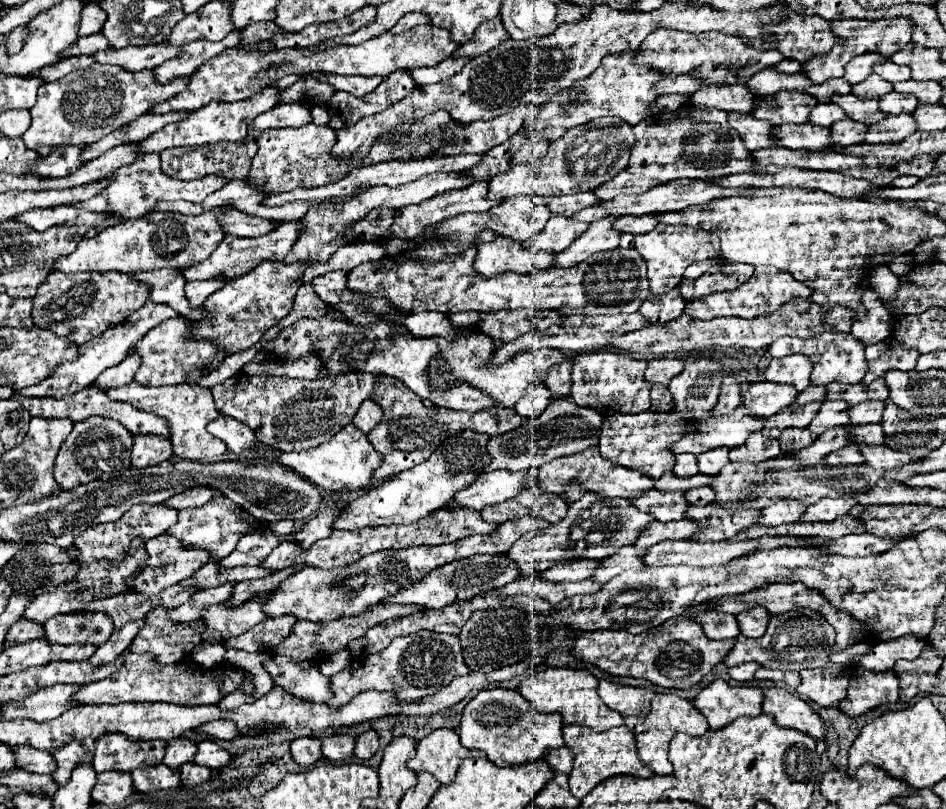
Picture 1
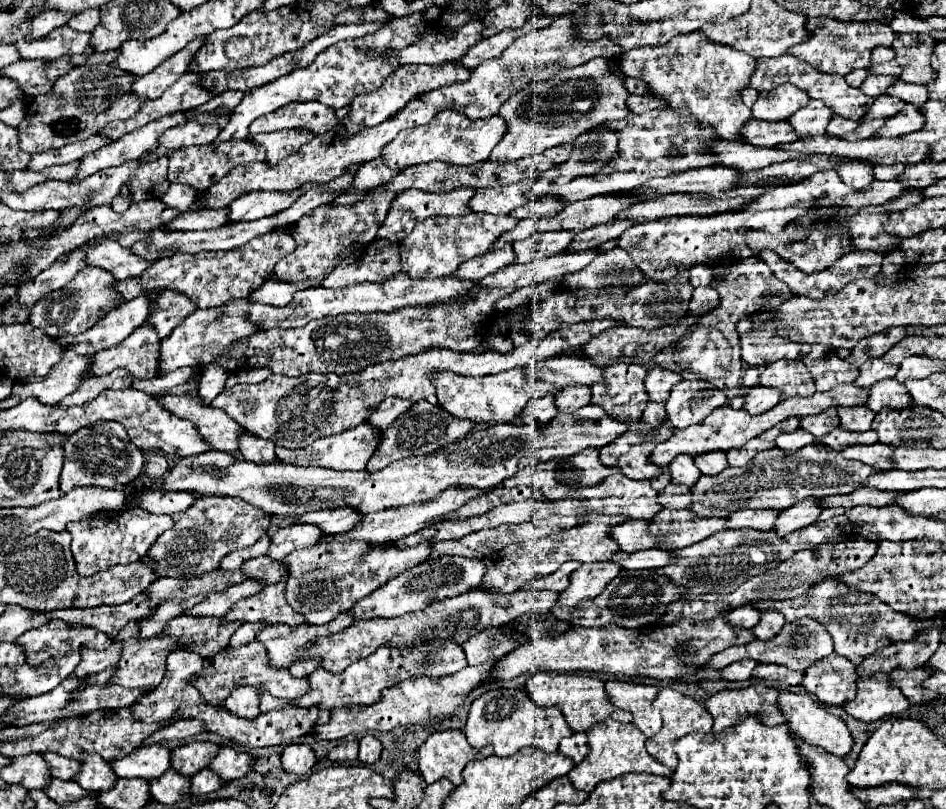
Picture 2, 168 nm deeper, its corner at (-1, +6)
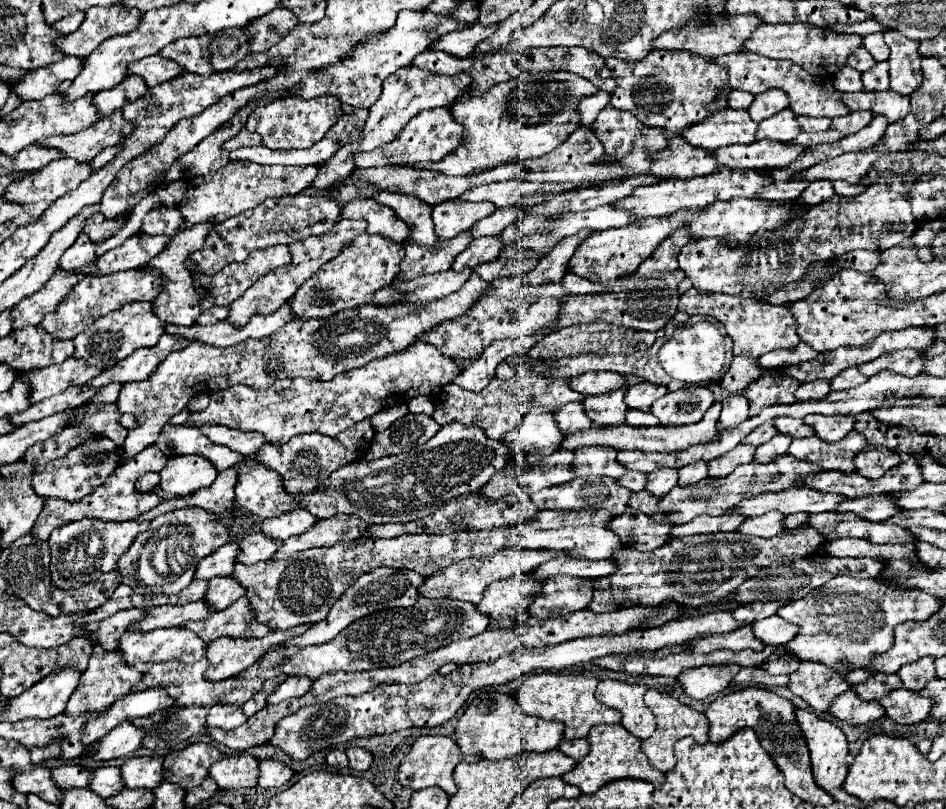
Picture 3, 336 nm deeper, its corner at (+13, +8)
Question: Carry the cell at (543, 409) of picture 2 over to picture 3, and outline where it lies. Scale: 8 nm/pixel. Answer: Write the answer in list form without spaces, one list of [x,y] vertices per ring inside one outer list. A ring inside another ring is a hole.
[[[529,412],[529,416],[505,436],[511,458],[525,464],[537,464],[543,456],[557,452],[561,442],[563,436],[549,412]]]

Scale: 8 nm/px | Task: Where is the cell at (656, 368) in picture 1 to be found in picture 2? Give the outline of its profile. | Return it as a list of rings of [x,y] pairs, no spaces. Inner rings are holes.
[[[653,366],[647,372],[647,378],[645,378],[645,390],[647,390],[647,394],[649,394],[649,398],[653,402],[665,402],[669,398],[671,388],[677,382],[681,382],[681,374],[679,372],[671,372],[671,370]]]

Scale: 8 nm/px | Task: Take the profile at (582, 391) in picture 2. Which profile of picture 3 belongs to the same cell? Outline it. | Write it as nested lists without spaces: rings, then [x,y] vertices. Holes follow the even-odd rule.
[[[565,404],[565,408],[561,408],[561,412],[557,412],[555,420],[557,420],[563,436],[569,436],[573,432],[589,430],[589,426],[591,426],[589,418],[585,416],[583,404]]]

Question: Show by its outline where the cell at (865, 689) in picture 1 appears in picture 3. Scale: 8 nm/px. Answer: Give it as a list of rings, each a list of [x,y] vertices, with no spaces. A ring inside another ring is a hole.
[[[847,690],[841,696],[837,696],[837,700],[833,700],[829,712],[837,720],[843,720],[847,724],[867,724],[867,722],[879,720],[885,714],[881,704],[857,700],[855,692],[851,692],[851,690]]]

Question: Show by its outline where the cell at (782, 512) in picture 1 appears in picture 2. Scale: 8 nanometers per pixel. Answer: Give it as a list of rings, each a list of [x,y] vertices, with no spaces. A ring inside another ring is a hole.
[[[737,510],[729,516],[727,528],[755,528],[755,530],[771,530],[779,518],[779,510]]]

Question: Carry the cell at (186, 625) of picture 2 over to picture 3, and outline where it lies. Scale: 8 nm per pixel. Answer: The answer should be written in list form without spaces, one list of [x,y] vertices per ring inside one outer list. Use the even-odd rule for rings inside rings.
[[[163,628],[153,632],[125,632],[119,640],[117,650],[123,654],[123,660],[127,666],[137,668],[141,674],[147,672],[157,662],[167,660],[179,660],[179,662],[197,662],[205,656],[205,642],[199,636],[193,636],[193,632],[185,628]]]

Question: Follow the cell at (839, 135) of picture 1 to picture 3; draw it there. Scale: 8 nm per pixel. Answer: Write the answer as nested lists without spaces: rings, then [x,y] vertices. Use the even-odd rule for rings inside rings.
[[[797,116],[797,122],[803,132],[821,132],[827,130],[831,124],[829,118],[809,118],[809,116]]]

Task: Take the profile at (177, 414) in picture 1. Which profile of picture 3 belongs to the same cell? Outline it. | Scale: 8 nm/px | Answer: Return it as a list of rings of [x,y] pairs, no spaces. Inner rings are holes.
[[[205,426],[201,432],[213,442],[227,446],[243,456],[257,454],[257,450],[267,442],[265,436],[257,432],[241,432],[241,430],[231,430],[231,428],[221,428],[221,426]]]

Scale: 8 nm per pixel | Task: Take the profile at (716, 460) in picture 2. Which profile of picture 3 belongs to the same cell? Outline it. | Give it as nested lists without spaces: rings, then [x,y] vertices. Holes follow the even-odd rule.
[[[703,460],[679,468],[679,486],[693,486],[703,478],[707,478],[707,462]]]

